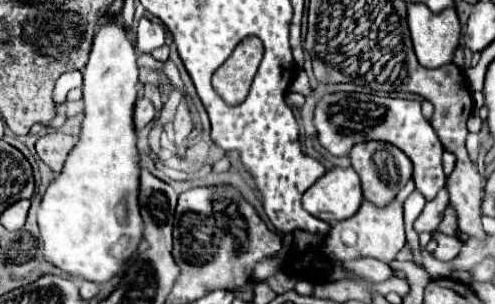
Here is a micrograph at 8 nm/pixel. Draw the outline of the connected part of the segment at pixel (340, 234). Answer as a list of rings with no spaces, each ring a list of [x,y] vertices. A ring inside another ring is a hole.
[[[395,199],[395,201],[391,201],[391,205],[387,205],[383,209],[375,209],[375,211],[377,213],[373,215],[369,201],[363,201],[359,211],[353,217],[335,223],[329,231],[329,235],[325,237],[323,253],[335,261],[347,261],[347,259],[357,259],[357,257],[373,257],[373,259],[379,259],[383,263],[391,263],[395,259],[395,255],[405,245],[403,207]]]

